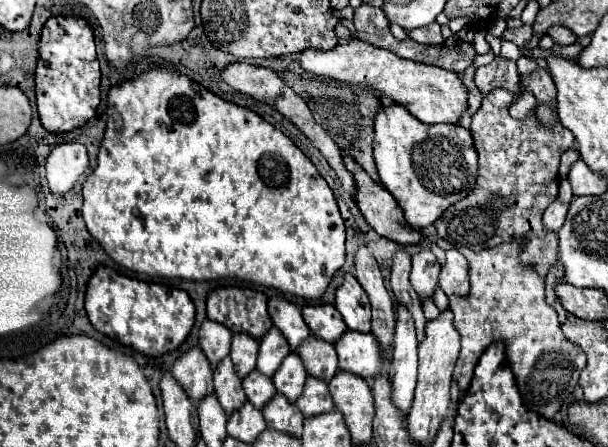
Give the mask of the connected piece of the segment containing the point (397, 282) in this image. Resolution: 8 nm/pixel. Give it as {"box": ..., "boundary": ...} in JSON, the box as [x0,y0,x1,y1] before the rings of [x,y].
{"box":[391,252,425,342],"boundary":[[[395,252],[393,256],[393,266],[391,266],[391,290],[395,294],[397,300],[401,300],[409,312],[413,314],[415,320],[415,328],[417,328],[417,340],[421,342],[425,336],[425,316],[421,310],[421,302],[419,296],[415,294],[415,290],[411,290],[411,282],[409,282],[409,272],[411,272],[411,256],[409,252]]]}

